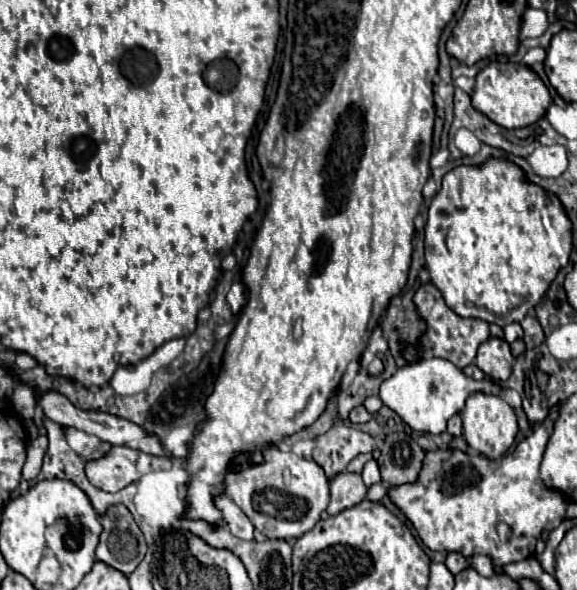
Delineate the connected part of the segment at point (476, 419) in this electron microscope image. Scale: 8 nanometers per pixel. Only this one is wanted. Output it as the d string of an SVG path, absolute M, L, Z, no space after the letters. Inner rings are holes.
M481 392L471 394L461 412L461 418L463 418L463 438L467 440L467 444L473 450L477 450L479 454L483 454L489 460L497 460L499 456L503 456L515 442L515 436L517 436L515 412L499 396L481 394Z

